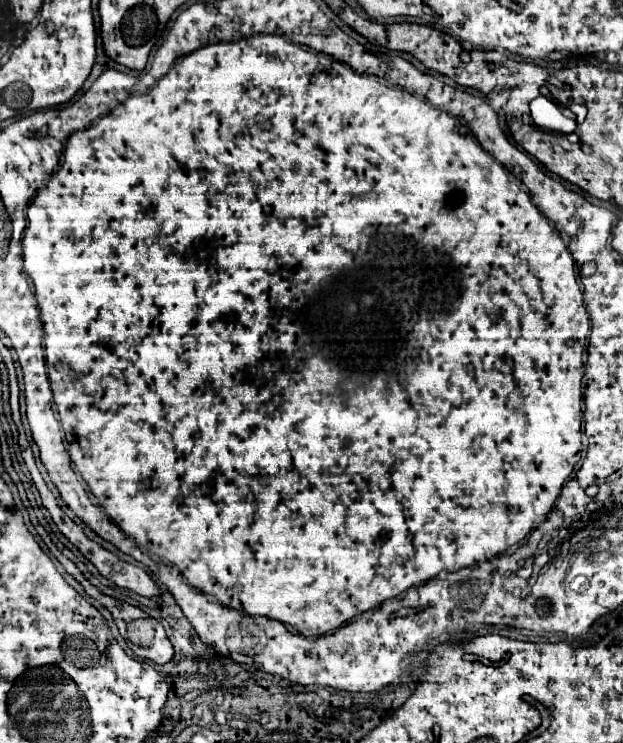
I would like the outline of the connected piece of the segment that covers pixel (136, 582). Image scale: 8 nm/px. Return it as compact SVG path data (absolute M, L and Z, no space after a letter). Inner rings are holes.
M12 380L10 382L10 404L12 404L12 418L14 418L14 422L16 422L16 426L18 427L19 437L18 444L21 448L22 457L25 464L28 464L28 470L30 470L30 474L32 474L32 480L34 480L34 484L36 484L36 488L38 488L38 492L40 492L40 496L42 496L42 504L44 504L44 508L50 512L50 516L52 516L52 520L56 522L56 526L58 526L58 530L100 570L100 574L102 576L106 576L106 578L110 578L114 584L118 584L120 588L128 588L128 590L132 590L132 592L136 592L136 594L142 594L142 596L158 596L158 588L156 588L156 584L154 584L154 580L142 570L142 568L138 568L138 566L134 566L134 564L128 564L128 562L122 562L116 554L112 554L110 550L106 550L106 548L102 548L98 542L94 542L94 540L90 540L86 534L84 534L84 530L72 520L72 518L68 518L64 512L62 512L62 508L58 506L58 500L54 498L54 494L50 492L50 488L48 488L48 484L44 482L44 478L42 478L42 474L40 474L40 470L38 470L38 466L36 466L36 459L33 455L33 452L30 448L29 441L27 441L26 433L24 428L22 428L22 422L20 422L20 412L18 412L18 382L16 380Z

